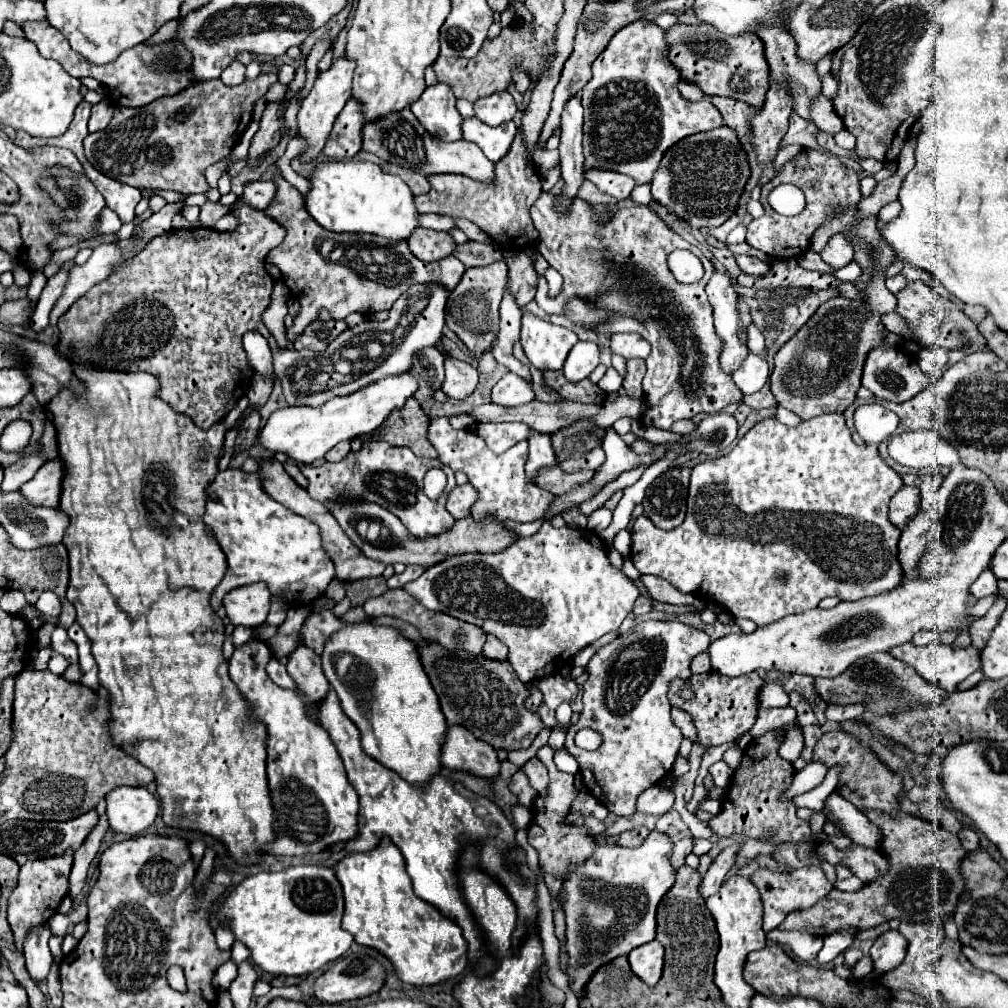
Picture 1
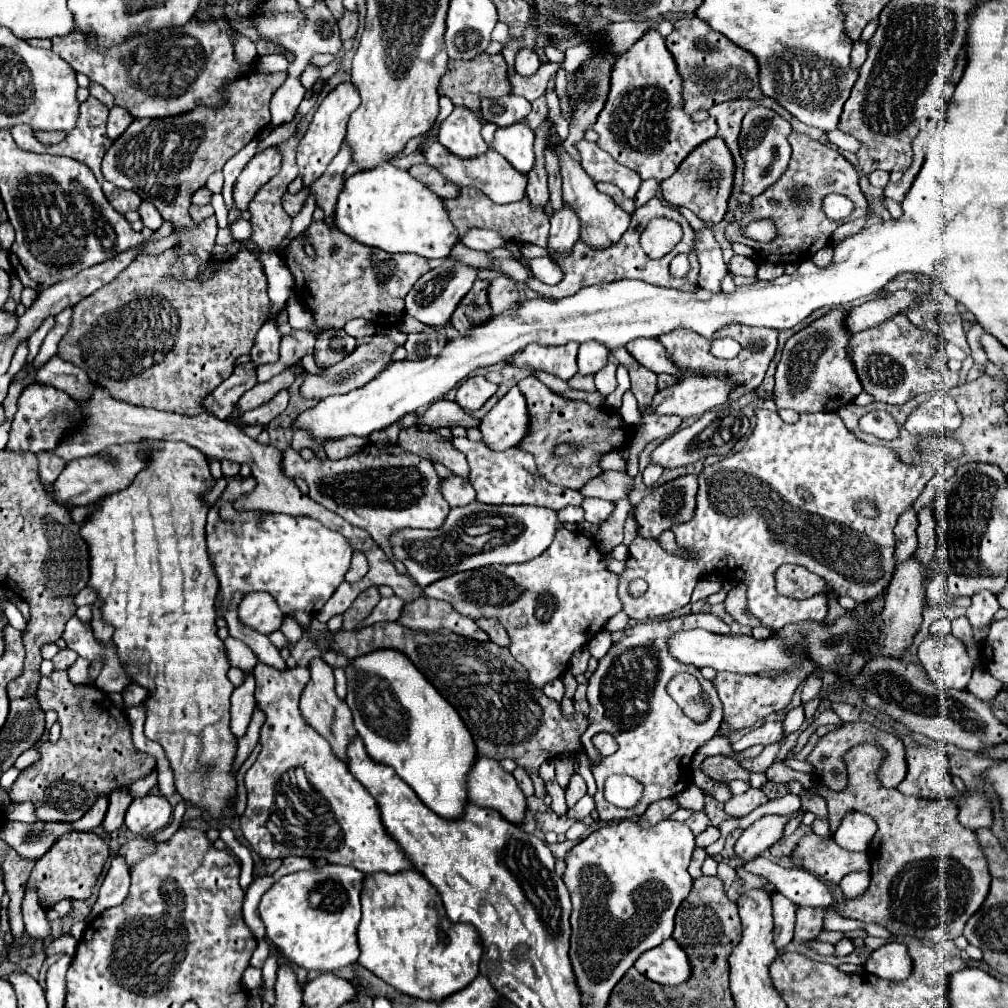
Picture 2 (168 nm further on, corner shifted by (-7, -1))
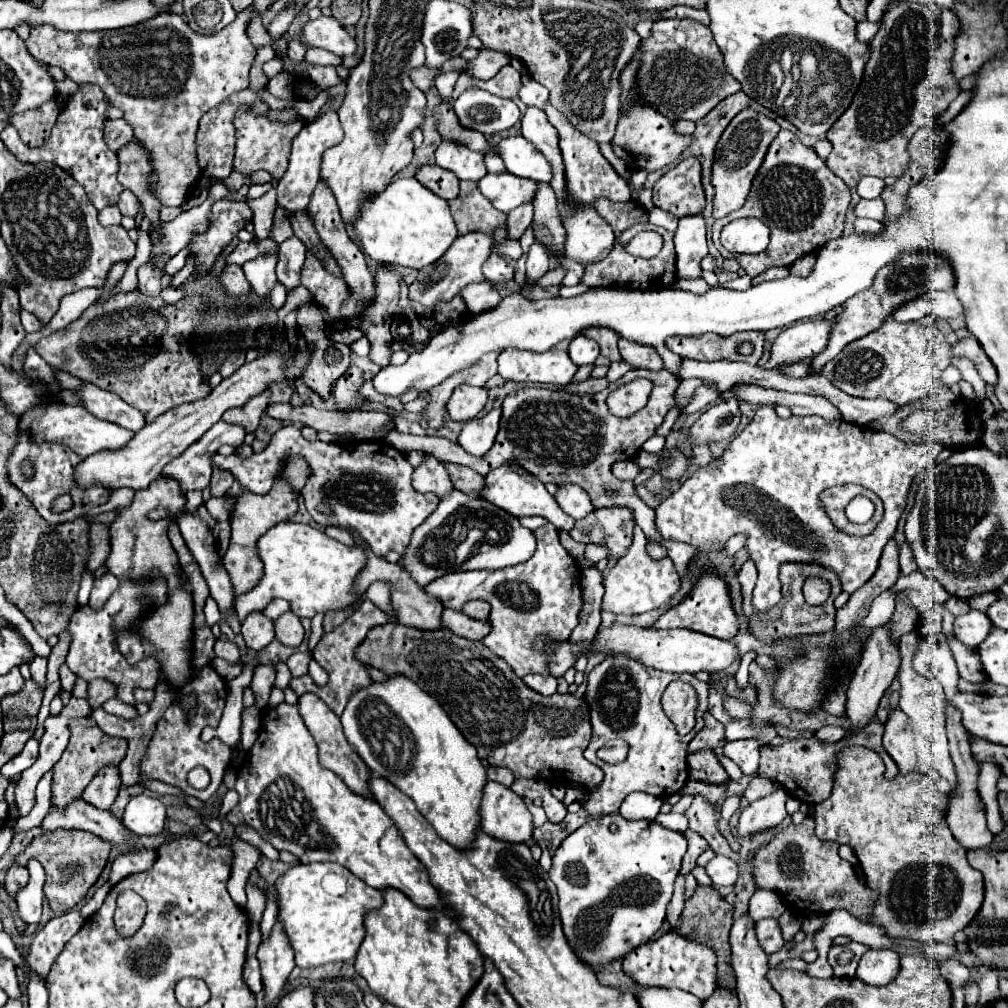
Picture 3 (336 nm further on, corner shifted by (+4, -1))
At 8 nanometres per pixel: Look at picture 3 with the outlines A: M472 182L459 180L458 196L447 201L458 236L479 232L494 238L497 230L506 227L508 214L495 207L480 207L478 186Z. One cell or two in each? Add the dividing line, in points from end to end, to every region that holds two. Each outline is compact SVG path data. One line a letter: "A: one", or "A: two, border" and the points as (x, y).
A: one

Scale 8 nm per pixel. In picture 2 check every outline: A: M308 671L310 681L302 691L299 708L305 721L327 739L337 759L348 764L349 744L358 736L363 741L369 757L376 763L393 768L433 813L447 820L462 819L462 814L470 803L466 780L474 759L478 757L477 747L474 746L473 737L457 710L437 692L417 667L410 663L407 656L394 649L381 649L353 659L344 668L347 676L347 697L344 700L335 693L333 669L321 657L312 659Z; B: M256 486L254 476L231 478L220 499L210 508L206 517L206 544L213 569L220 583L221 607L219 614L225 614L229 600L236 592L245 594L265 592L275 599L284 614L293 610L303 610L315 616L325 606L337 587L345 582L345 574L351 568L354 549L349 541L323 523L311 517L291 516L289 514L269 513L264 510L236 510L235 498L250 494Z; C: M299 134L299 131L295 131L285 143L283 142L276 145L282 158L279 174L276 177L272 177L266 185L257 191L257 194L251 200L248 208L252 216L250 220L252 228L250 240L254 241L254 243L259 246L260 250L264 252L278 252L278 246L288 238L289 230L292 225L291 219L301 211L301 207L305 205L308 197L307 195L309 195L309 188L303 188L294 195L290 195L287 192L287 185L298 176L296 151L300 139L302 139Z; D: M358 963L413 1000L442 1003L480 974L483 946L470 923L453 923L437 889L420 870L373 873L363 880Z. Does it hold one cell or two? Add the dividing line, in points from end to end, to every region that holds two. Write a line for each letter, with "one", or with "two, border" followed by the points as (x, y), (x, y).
A: two, border (344, 699), (351, 713), (352, 727), (357, 735)
B: one
C: two, border (287, 192), (281, 198), (281, 204), (282, 208), (291, 218)
D: one

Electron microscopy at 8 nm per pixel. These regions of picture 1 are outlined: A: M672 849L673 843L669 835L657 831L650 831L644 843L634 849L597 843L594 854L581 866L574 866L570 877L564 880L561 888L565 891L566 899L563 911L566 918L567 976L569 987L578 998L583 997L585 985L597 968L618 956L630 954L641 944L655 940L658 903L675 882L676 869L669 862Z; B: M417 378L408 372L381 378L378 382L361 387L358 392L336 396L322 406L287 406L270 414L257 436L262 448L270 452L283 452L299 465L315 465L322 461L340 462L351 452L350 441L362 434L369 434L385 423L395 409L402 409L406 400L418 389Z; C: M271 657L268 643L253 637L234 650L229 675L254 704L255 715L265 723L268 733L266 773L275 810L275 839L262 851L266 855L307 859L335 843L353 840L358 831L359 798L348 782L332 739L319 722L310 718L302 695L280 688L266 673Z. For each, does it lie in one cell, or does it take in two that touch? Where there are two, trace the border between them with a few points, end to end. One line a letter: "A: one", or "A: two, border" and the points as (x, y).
A: one
B: two, border (349, 441), (339, 441), (324, 456), (324, 459)
C: one

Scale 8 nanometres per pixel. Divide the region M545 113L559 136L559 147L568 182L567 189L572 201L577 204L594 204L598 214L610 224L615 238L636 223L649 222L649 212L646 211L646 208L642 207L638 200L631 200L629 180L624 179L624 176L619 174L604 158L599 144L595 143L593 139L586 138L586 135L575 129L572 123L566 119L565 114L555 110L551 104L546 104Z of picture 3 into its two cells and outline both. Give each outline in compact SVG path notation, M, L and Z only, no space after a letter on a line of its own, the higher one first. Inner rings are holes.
M546 104L545 113L559 136L559 147L568 182L567 189L572 201L577 204L593 204L596 198L607 198L615 202L631 200L629 180L624 179L624 176L619 174L604 158L599 144L595 143L593 139L586 138L586 135L575 129L572 123L566 119L565 114L555 110L551 104Z
M596 198L593 204L598 214L610 224L615 238L636 223L649 222L649 212L638 200L615 202L607 198Z

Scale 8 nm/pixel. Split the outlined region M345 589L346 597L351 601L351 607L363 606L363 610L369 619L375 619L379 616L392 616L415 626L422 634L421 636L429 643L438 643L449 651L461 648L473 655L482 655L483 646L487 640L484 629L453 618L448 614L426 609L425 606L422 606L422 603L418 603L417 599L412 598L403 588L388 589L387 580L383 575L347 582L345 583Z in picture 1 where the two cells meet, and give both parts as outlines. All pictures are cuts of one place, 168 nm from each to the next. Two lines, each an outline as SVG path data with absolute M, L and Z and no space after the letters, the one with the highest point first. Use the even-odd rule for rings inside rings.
M383 575L347 582L345 589L346 597L351 601L351 607L362 607L368 598L380 597L389 590Z
M403 588L389 589L380 597L368 598L364 602L363 608L369 619L375 619L379 616L392 616L393 618L408 622L408 624L415 626L422 634L421 636L428 640L429 643L438 643L449 651L461 648L473 655L482 655L483 646L487 640L484 629L474 624L469 624L469 622L453 618L448 614L426 609L425 606L422 606L422 603L418 603L417 599L412 598Z

